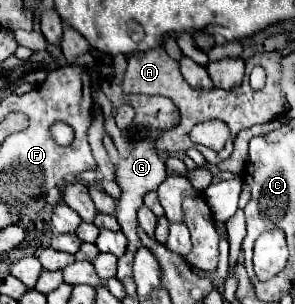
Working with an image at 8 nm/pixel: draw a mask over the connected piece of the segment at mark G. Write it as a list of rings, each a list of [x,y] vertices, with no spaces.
[[[133,96],[129,100],[129,104],[135,108],[135,118],[131,122],[129,128],[121,130],[117,128],[115,124],[115,118],[113,116],[107,116],[105,118],[105,130],[107,134],[113,138],[117,150],[119,150],[119,166],[115,170],[115,176],[117,176],[117,184],[119,188],[123,190],[121,198],[119,198],[119,214],[117,214],[117,222],[121,224],[121,230],[123,234],[127,236],[129,244],[127,244],[127,252],[119,258],[119,268],[117,268],[117,278],[125,284],[125,286],[135,286],[133,280],[131,280],[131,256],[135,254],[135,248],[139,246],[139,236],[137,236],[137,210],[139,206],[143,206],[143,196],[149,192],[149,190],[157,190],[159,184],[167,178],[167,166],[165,166],[165,154],[161,156],[155,148],[155,142],[157,138],[175,128],[181,120],[181,114],[177,110],[177,106],[165,98],[165,96]]]

